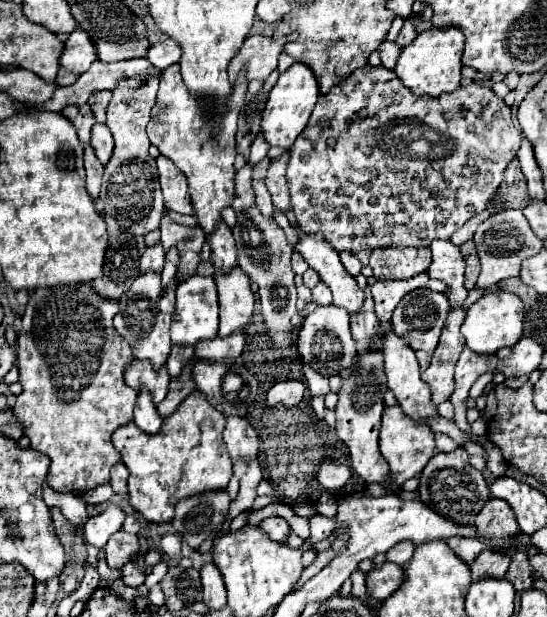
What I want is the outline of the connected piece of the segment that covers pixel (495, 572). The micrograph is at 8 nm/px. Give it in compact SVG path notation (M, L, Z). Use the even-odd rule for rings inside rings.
M484 549L476 561L470 565L470 573L472 573L472 581L480 581L486 577L492 579L502 579L504 573L510 567L510 557L502 551L490 551Z

